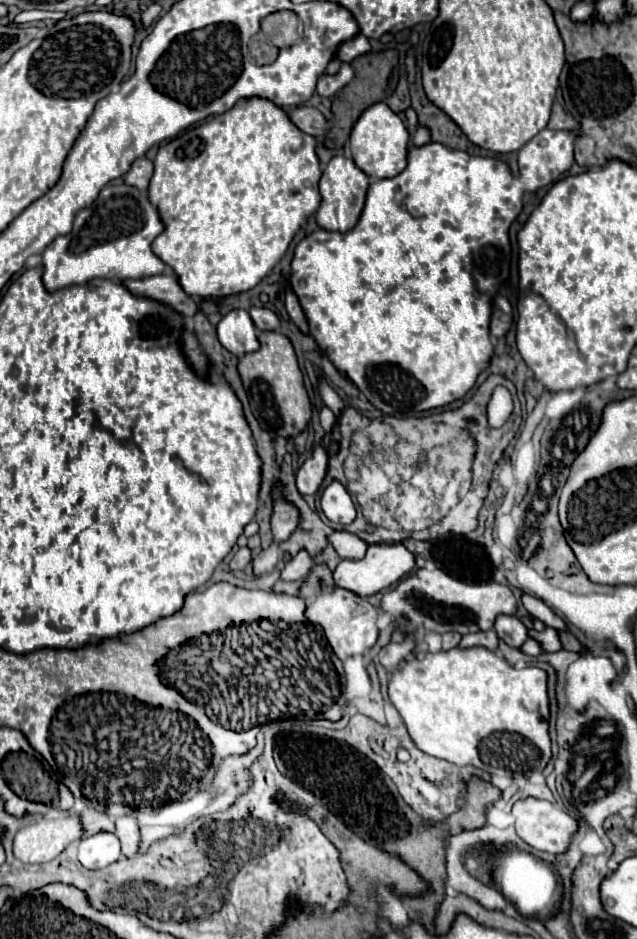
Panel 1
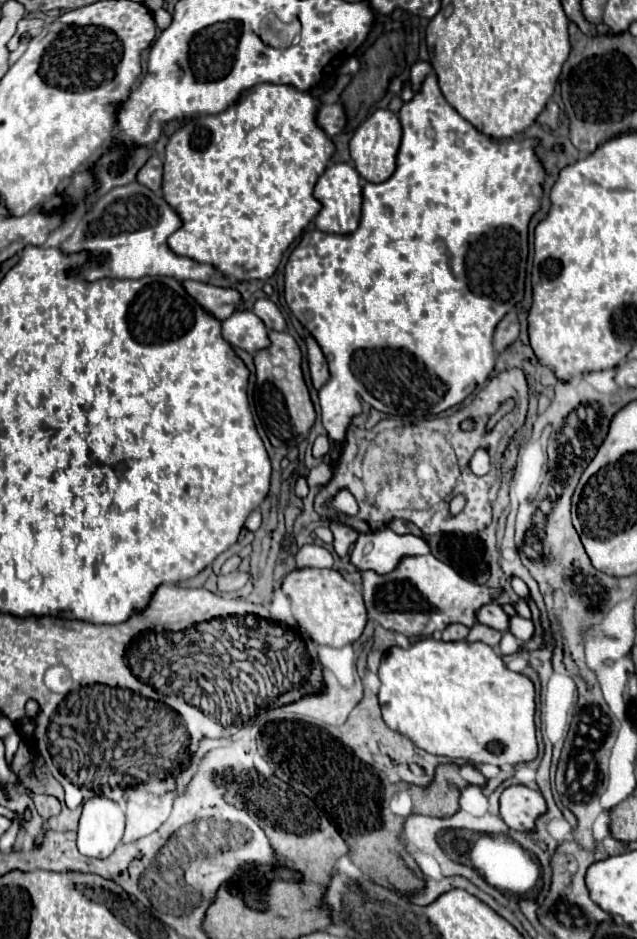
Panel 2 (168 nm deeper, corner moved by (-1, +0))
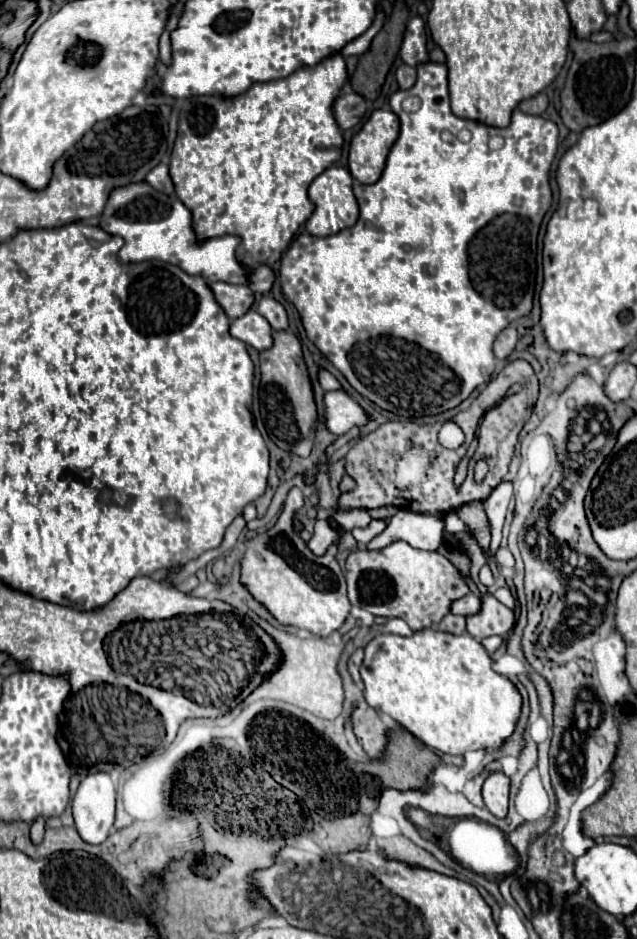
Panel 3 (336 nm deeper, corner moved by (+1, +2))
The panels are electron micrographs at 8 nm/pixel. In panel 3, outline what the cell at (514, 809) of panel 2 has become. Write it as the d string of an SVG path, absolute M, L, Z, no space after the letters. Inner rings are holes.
M491 773L489 779L483 783L485 807L499 819L507 817L509 791L511 791L511 781L503 773Z

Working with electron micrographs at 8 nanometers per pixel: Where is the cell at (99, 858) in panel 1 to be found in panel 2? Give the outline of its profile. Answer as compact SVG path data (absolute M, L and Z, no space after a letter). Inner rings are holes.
M105 795L83 801L77 829L77 847L87 857L109 857L121 843L125 829L125 813L121 805Z

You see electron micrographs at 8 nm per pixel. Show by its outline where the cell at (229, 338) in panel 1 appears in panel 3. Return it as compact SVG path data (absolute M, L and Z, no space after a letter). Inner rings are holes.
M247 311L243 317L237 317L231 321L231 329L229 333L243 341L245 345L255 347L257 351L269 349L269 345L273 345L271 339L271 327L269 327L269 335L267 335L267 319L261 317L257 311Z

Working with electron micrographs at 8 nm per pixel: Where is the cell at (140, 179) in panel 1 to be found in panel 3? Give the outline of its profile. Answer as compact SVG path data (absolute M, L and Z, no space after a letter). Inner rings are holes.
M159 163L157 167L153 167L153 169L147 173L145 181L147 181L153 189L157 189L157 191L161 191L161 193L165 193L165 195L173 195L173 183L171 183L169 169L167 169L165 163Z

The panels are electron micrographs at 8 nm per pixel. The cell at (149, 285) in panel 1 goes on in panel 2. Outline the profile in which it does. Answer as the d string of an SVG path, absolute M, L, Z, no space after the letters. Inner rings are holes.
M183 281L183 285L187 293L219 321L227 319L241 305L241 293L233 287L215 287L199 281Z

